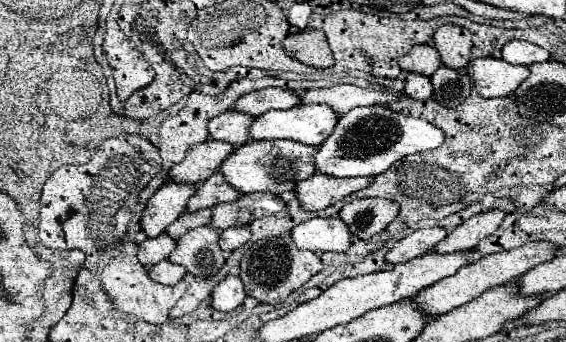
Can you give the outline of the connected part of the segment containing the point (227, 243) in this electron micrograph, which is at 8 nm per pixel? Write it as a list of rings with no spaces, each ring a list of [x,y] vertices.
[[[241,225],[241,227],[231,227],[231,229],[225,229],[221,233],[221,239],[219,239],[219,245],[223,251],[235,251],[239,247],[243,247],[251,237],[251,231],[247,225]]]

